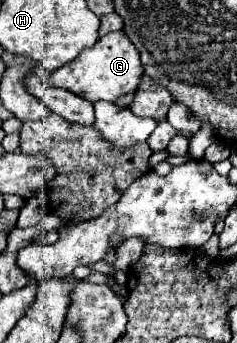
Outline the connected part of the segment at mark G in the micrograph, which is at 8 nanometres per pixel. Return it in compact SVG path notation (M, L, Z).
M115 31L99 37L97 43L81 51L77 59L53 71L47 77L47 85L67 89L91 103L95 101L115 103L119 97L135 93L137 87L141 85L141 79L143 79L143 67L141 67L139 51L133 47L131 39L123 31Z

